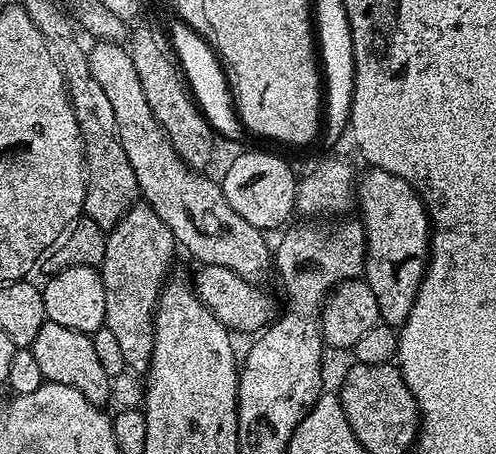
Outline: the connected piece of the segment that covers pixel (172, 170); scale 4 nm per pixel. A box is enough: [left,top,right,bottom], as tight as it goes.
[88,41,271,280]

